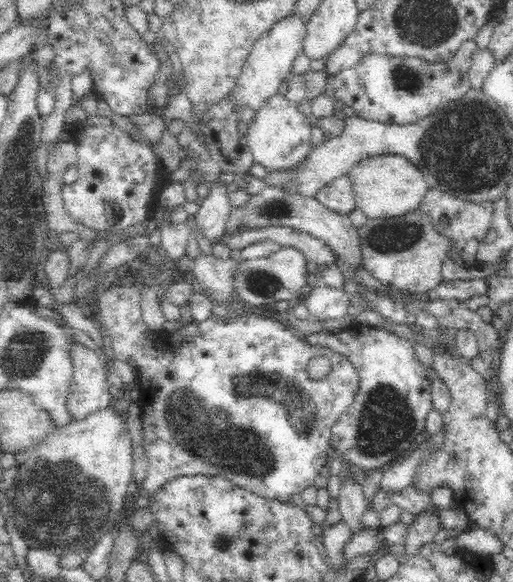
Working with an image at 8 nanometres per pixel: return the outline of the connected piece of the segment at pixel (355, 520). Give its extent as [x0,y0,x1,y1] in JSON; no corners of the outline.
[337,476,368,532]

